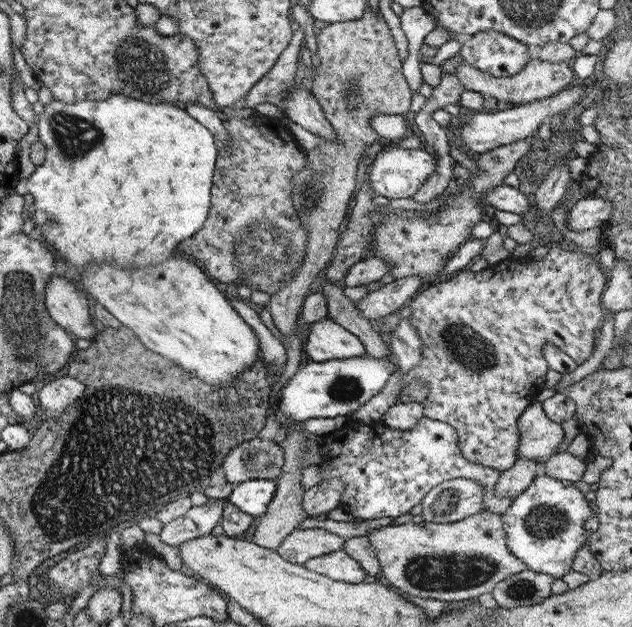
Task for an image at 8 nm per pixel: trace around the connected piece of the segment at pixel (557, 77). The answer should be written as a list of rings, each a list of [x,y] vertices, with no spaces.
[[[534,54],[534,57],[525,65],[521,72],[507,78],[495,78],[488,72],[479,70],[469,63],[461,62],[455,68],[456,77],[461,81],[464,90],[470,90],[483,95],[485,98],[493,97],[498,102],[525,104],[540,99],[553,97],[554,94],[571,85],[573,78],[576,78],[571,67],[571,62],[553,63],[541,60]]]

